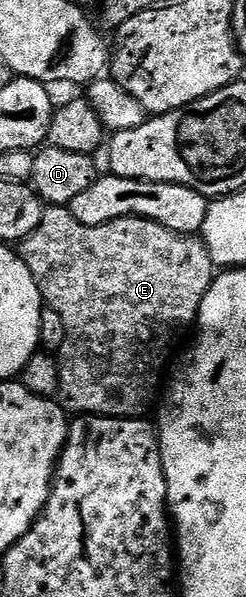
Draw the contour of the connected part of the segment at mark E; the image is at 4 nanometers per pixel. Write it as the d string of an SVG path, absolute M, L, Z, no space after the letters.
M48 206L38 228L34 228L34 232L30 232L30 236L26 236L24 241L19 243L18 253L26 264L26 268L30 268L30 272L34 276L40 289L40 295L44 297L45 307L58 312L58 316L62 316L62 324L66 324L68 329L66 340L58 352L60 359L60 393L58 398L65 411L77 410L75 413L80 416L99 416L102 418L144 418L147 415L147 410L152 406L152 401L155 398L157 401L158 391L162 386L160 373L163 372L164 365L167 364L168 357L171 356L172 349L176 346L176 341L188 329L189 333L195 327L202 300L212 286L214 263L210 252L204 247L203 237L179 234L149 218L119 218L113 222L91 226L77 220L67 206Z

